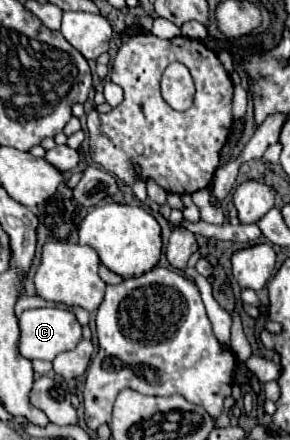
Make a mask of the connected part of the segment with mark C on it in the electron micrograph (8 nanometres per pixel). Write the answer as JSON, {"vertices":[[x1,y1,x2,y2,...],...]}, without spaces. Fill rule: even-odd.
{"vertices":[[42,307,42,309,30,309,20,315,20,343,18,353,26,359,44,359,52,361,58,353,70,351,78,345,82,339,82,329,76,317,70,311,56,309,56,307]]}

